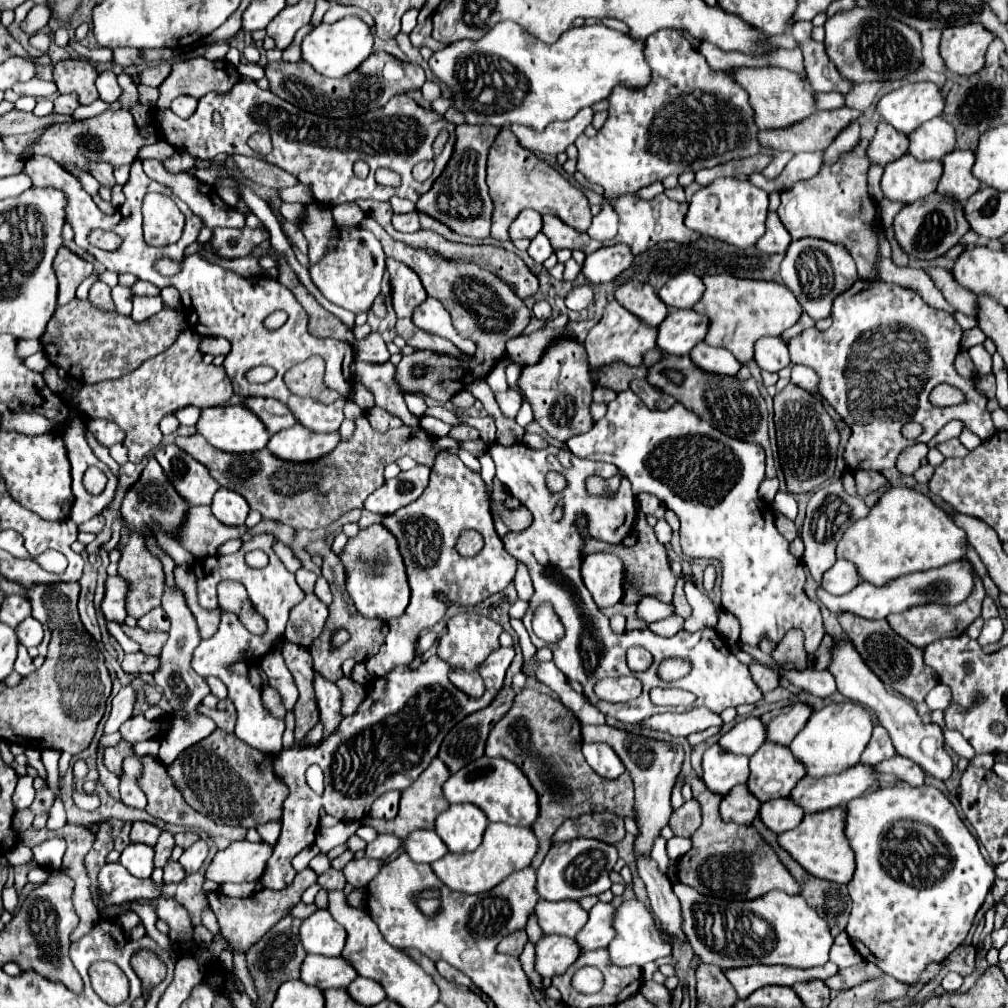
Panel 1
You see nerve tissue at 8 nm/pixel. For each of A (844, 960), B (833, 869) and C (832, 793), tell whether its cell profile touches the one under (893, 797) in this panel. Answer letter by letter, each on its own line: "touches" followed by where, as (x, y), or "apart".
A: touches (856, 951)
B: touches (849, 845)
C: touches (861, 795)

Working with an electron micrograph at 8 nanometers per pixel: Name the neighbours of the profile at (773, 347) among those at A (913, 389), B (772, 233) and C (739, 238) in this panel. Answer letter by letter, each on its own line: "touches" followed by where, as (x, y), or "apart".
A: touches (788, 352)
B: apart
C: apart

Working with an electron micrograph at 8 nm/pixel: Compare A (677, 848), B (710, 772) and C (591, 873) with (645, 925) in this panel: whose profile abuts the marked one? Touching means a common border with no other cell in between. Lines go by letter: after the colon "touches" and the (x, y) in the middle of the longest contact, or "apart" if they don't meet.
A: apart
B: apart
C: apart

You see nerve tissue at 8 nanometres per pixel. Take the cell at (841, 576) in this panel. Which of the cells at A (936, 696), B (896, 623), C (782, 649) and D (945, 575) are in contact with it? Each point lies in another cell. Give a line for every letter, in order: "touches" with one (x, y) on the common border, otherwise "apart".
A: apart
B: apart
C: apart
D: touches (840, 594)

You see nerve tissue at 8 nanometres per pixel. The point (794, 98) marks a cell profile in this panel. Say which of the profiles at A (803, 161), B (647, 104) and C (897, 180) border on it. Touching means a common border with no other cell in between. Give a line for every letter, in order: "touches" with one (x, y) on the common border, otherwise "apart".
A: apart
B: touches (747, 96)
C: apart

